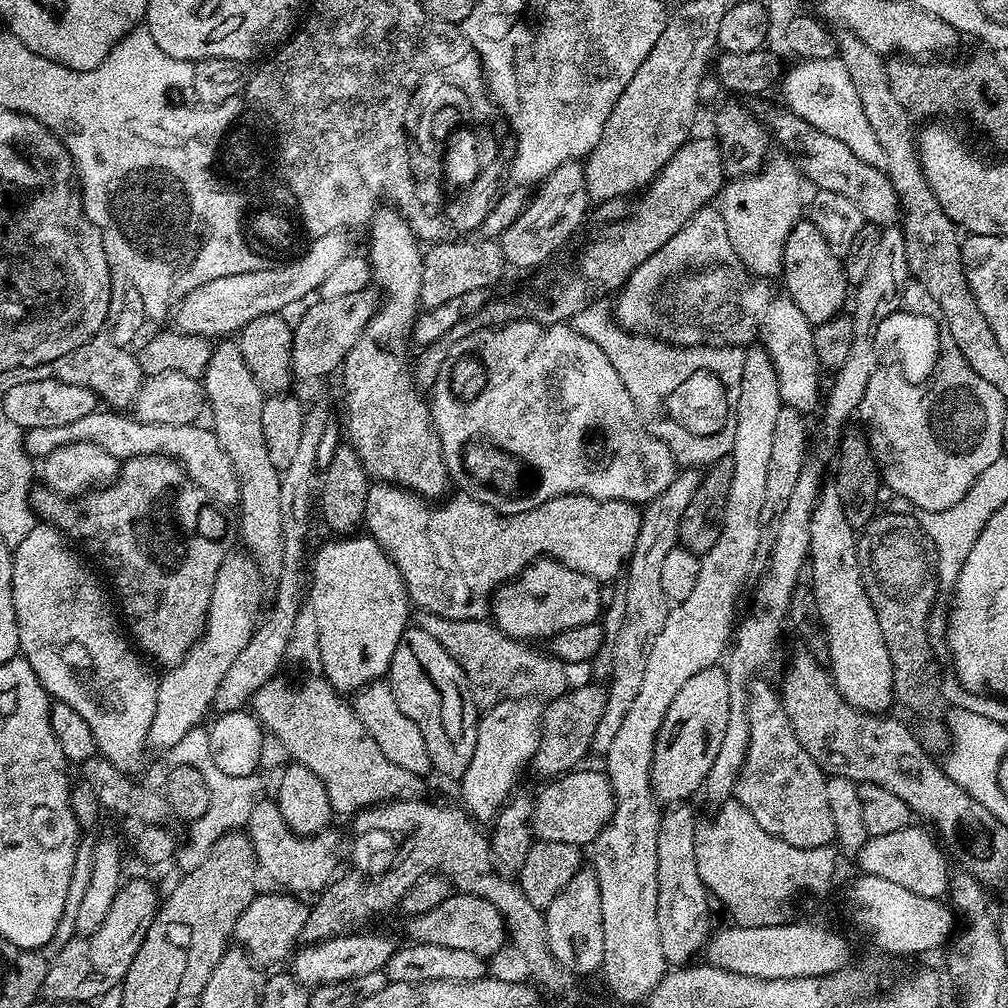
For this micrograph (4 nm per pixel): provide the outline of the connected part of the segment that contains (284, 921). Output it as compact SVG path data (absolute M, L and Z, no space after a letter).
M282 890L260 892L251 900L250 906L242 912L242 917L235 923L233 937L248 953L253 963L266 968L285 960L293 953L295 943L299 941L300 930L308 916L309 905L304 904L297 895Z

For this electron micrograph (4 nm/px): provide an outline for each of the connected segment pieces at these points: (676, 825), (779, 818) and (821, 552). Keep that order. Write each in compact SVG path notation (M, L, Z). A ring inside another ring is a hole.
M669 807L658 826L658 935L662 938L664 959L672 966L695 961L695 956L705 951L713 931L712 912L708 909L710 893L702 878L698 878L698 828L696 832L696 814L690 807Z
M761 678L748 685L750 746L736 779L735 799L774 837L799 848L823 848L835 841L834 819L826 798L829 777L802 750L802 742L790 726L781 693Z
M824 490L820 493L820 499L812 507L810 518L810 583L814 590L814 598L818 606L820 621L824 623L824 633L830 646L830 675L836 683L836 688L842 694L842 698L850 706L854 706L863 712L884 714L894 704L894 670L890 662L890 650L886 650L886 638L882 638L882 626L878 626L878 614L872 604L872 597L868 594L868 585L864 583L862 571L862 556L856 552L857 529L848 520L848 514L844 511L844 503L838 498L835 490Z

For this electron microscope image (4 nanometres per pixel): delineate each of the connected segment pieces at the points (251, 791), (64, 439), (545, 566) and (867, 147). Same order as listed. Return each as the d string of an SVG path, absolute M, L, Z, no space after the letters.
M197 726L194 730L190 730L190 734L185 734L174 747L168 749L166 759L169 760L167 763L172 766L177 764L194 766L198 774L206 778L206 786L210 790L210 807L206 809L206 814L202 814L202 818L193 820L187 825L186 842L183 841L177 849L176 863L178 862L179 871L185 873L194 870L202 859L206 858L210 847L214 846L218 838L228 832L243 829L247 825L248 812L257 799L256 791L260 788L260 780L259 775L256 774L251 776L222 774L222 770L214 766L214 754L210 754L208 728L204 726Z
M94 411L83 418L78 418L75 422L66 422L66 426L42 426L27 429L23 433L24 449L32 458L43 458L49 456L54 450L58 450L58 446L66 446L74 442L94 442L94 446L102 446L106 454L110 454L115 460L121 462L132 456L170 456L184 468L188 479L202 486L202 490L210 493L217 504L229 506L228 504L235 505L239 501L240 483L236 477L236 471L211 427L200 428L199 423L182 426L142 424L123 411L104 411L108 412Z
M551 558L532 561L519 576L496 589L490 601L490 616L505 636L521 642L536 642L574 630L574 626L597 623L600 616L601 581L570 570Z
M839 58L830 60L800 60L792 69L785 71L783 103L810 126L830 134L830 138L838 138L838 142L846 142L862 162L870 162L870 166L883 168L886 154L882 154L882 146L870 122L866 122L866 113L862 110L862 101L858 98L858 90L854 90L854 82L850 82L850 70Z

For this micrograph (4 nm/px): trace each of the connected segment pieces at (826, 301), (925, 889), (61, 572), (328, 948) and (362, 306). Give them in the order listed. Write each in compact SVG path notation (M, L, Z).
M801 218L794 230L790 230L790 238L786 238L783 280L783 291L788 299L798 306L798 310L802 310L802 314L806 314L814 326L841 315L845 311L844 303L850 300L850 285L844 277L841 257L835 256L830 246L826 246L822 230L818 230L818 226L814 226L808 218Z
M909 826L902 830L894 830L894 834L869 836L858 853L859 871L866 876L886 878L887 881L894 882L895 885L902 886L903 889L910 890L914 894L933 898L943 897L950 888L950 871L948 872L948 864L940 853L941 845L934 839L931 831L923 832L916 827Z
M38 522L30 530L28 536L13 549L12 593L14 594L15 618L18 622L20 652L24 659L30 662L31 668L38 675L39 681L42 682L43 688L48 694L55 701L68 704L72 710L78 712L84 721L86 721L96 741L99 755L116 766L118 772L133 774L133 772L139 770L140 759L143 758L144 752L146 753L150 721L154 718L154 708L157 705L159 679L157 673L154 674L152 672L151 668L146 664L148 662L139 654L139 651L133 646L129 637L123 632L117 611L115 614L112 608L113 601L107 587L103 584L97 571L94 568L92 570L85 561L87 562L87 559L71 544L65 533L59 528L43 522Z
M356 930L301 947L301 952L297 951L290 960L292 976L304 986L317 986L352 981L360 975L381 971L396 952L398 941L392 936L374 936L366 931Z
M372 290L339 295L338 298L317 299L300 320L295 321L292 333L292 368L297 378L318 378L341 367L346 354L360 340L364 328L376 310L378 296Z

